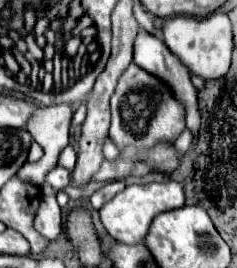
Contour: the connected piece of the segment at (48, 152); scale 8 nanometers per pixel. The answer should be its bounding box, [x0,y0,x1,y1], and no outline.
[18,104,72,184]

